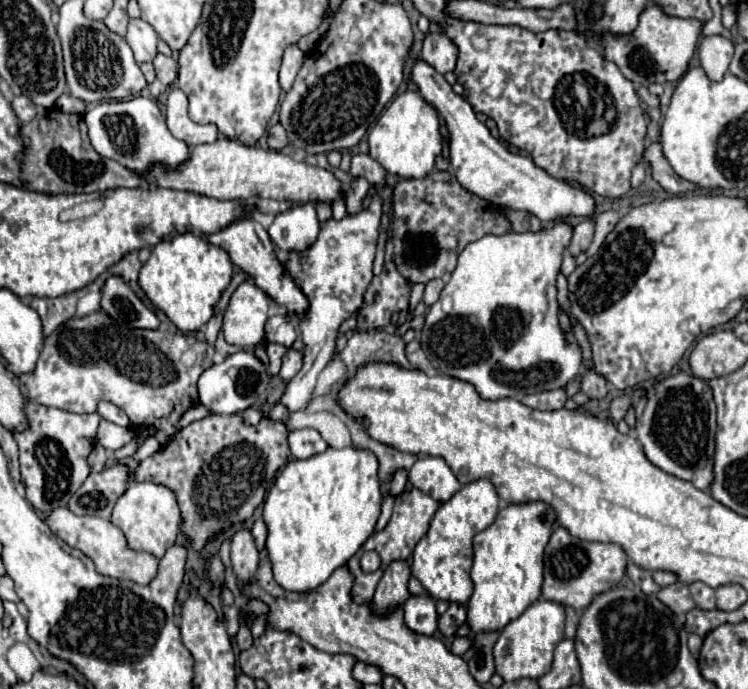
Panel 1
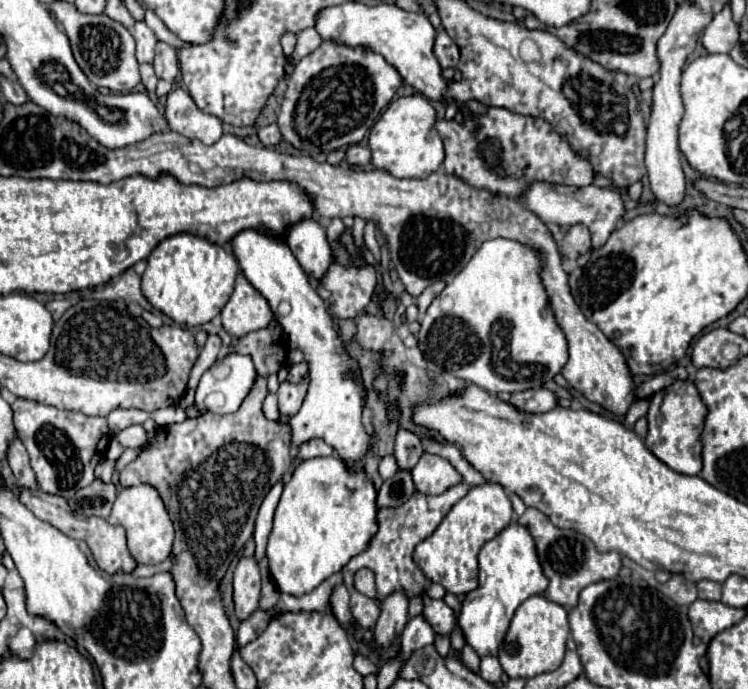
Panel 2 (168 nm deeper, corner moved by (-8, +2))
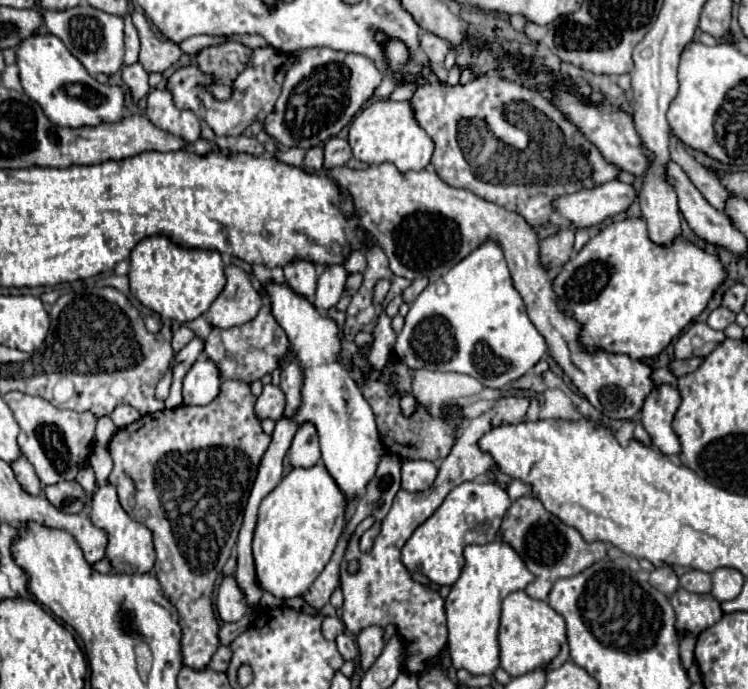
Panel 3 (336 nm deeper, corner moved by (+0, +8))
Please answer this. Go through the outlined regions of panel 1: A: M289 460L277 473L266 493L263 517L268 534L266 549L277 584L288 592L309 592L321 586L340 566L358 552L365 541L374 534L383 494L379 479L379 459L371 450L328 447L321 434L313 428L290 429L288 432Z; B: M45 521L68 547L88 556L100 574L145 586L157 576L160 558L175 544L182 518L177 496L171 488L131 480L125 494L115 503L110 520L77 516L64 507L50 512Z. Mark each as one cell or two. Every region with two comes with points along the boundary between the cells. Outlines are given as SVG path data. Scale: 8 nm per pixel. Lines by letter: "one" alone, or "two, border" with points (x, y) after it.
A: two, border (328, 447), (305, 458), (291, 457)
B: two, border (109, 521), (122, 532), (130, 547), (153, 553), (159, 559)

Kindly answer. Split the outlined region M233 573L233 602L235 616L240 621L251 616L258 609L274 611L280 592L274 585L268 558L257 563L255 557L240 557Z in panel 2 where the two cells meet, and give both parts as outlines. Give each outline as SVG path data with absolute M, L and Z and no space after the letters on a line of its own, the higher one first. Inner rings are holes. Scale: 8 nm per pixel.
M240 557L233 573L235 616L245 620L259 609L261 596L260 569L255 557Z
M264 557L261 559L261 562L258 563L258 568L260 569L262 583L259 609L274 611L274 606L279 600L280 592L277 591L277 587L271 579L268 558Z

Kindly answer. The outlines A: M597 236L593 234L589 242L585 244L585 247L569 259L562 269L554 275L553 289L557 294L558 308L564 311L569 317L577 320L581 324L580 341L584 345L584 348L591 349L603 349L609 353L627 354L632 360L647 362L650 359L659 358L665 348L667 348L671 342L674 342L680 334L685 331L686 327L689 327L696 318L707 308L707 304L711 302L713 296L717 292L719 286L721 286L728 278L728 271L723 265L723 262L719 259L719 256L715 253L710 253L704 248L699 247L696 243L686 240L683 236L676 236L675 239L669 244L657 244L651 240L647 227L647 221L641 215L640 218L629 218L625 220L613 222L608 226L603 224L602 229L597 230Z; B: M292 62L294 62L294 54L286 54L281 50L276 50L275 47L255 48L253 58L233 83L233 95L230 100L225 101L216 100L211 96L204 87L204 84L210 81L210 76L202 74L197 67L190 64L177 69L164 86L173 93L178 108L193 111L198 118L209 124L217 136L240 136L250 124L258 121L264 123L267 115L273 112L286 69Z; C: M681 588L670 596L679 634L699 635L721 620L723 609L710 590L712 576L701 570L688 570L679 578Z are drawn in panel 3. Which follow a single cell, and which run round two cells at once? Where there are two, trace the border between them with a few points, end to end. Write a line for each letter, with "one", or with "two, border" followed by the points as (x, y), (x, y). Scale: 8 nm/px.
A: one
B: one
C: two, border (681, 587), (696, 593), (709, 593)

